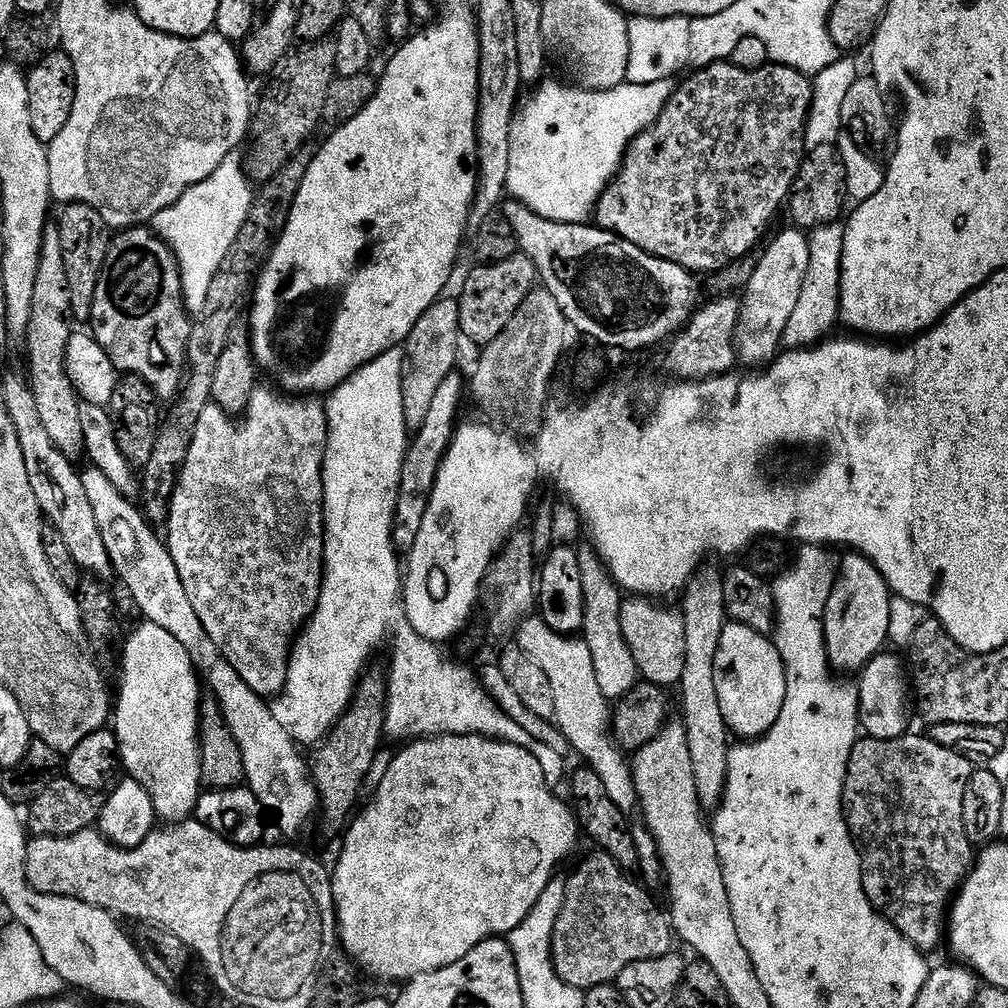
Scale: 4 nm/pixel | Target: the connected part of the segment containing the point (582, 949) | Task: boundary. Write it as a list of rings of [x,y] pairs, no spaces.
[[[599,850],[593,853],[567,877],[566,902],[552,939],[558,978],[581,990],[613,983],[626,966],[646,958],[662,958],[674,948],[669,917],[652,901],[649,889],[643,883],[635,884],[614,858]]]

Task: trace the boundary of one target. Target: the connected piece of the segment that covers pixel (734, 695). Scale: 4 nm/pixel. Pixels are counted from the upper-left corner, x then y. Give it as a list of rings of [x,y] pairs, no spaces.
[[[725,624],[718,658],[714,658],[714,686],[718,686],[718,706],[722,706],[722,718],[733,737],[765,736],[778,722],[782,702],[786,702],[786,670],[780,651],[763,632],[745,624]]]

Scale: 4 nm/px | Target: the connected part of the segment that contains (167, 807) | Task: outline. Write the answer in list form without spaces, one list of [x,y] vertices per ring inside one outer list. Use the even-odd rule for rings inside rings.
[[[147,622],[140,625],[128,636],[124,644],[124,669],[120,672],[120,696],[114,700],[114,731],[120,747],[120,762],[131,779],[137,780],[150,794],[150,802],[154,802],[157,821],[165,825],[175,824],[191,817],[196,810],[196,803],[202,791],[202,766],[200,765],[200,706],[202,680],[190,654],[186,654],[186,646],[162,630],[162,626],[154,626]]]

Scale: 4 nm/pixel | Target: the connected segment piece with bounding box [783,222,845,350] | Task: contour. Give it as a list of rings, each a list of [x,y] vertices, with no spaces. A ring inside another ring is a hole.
[[[841,223],[827,224],[809,233],[810,261],[802,282],[801,297],[790,316],[783,332],[783,347],[791,350],[811,347],[823,341],[839,321],[840,311],[840,268],[845,230]]]

